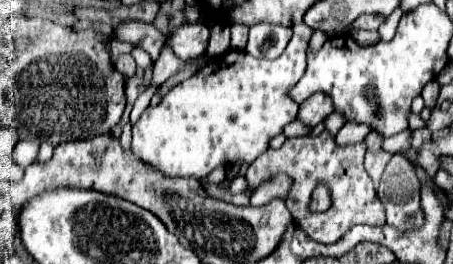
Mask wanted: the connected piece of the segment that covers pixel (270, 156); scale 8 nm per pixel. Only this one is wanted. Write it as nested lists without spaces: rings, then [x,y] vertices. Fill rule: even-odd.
[[[323,131],[321,135],[313,135],[313,137],[289,137],[279,149],[267,149],[251,163],[247,171],[247,181],[255,189],[259,187],[261,181],[277,173],[289,175],[293,183],[285,199],[287,209],[291,211],[293,217],[297,215],[295,219],[301,223],[301,227],[305,227],[305,233],[313,241],[331,245],[331,243],[337,243],[353,225],[359,225],[359,223],[381,225],[385,221],[385,207],[377,197],[371,177],[363,167],[365,151],[367,151],[365,141],[341,147],[337,145],[335,137],[329,131]],[[321,181],[329,183],[329,189],[333,191],[333,207],[325,215],[313,215],[309,213],[309,197],[313,193],[313,187],[317,187],[317,183]],[[349,215],[353,215],[353,219],[349,219]]]

